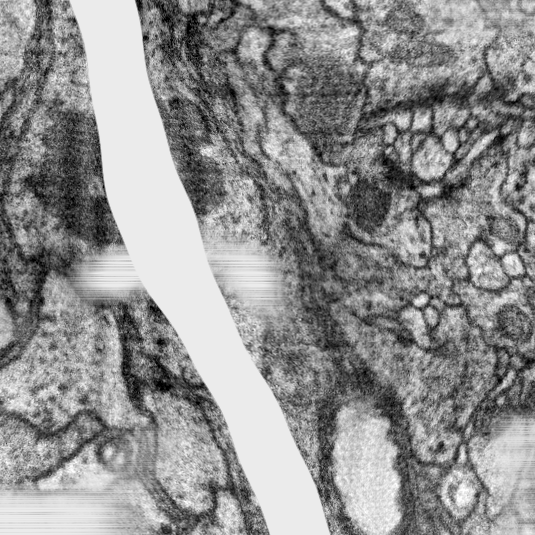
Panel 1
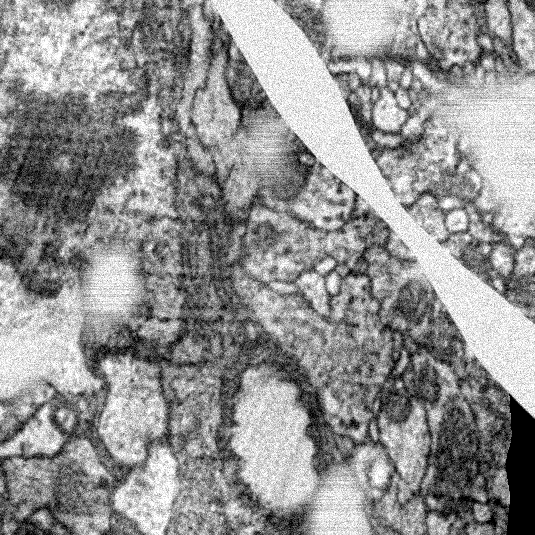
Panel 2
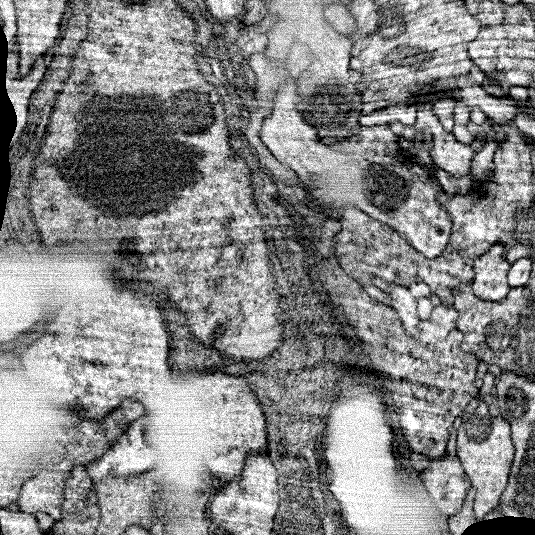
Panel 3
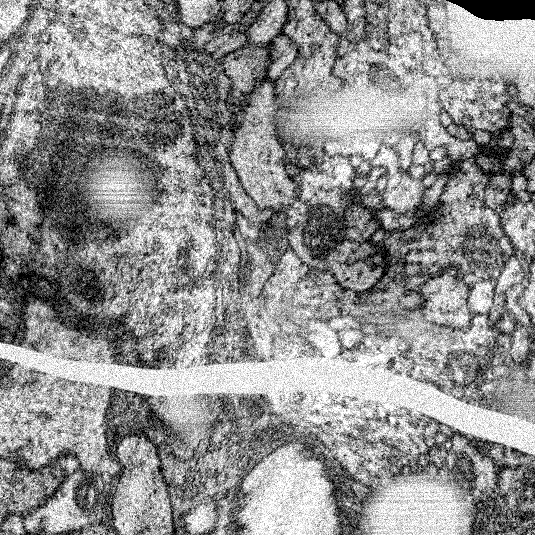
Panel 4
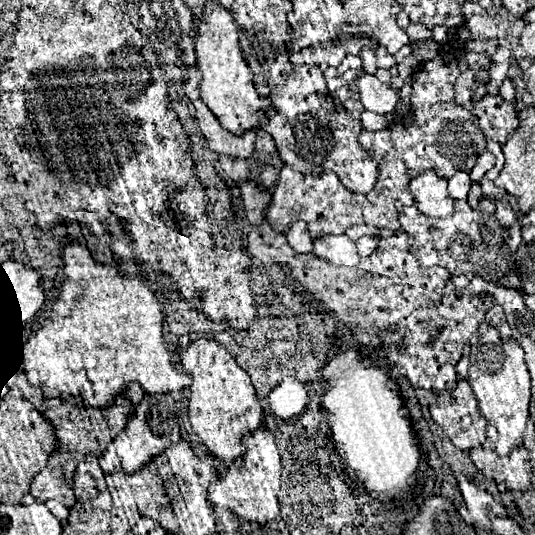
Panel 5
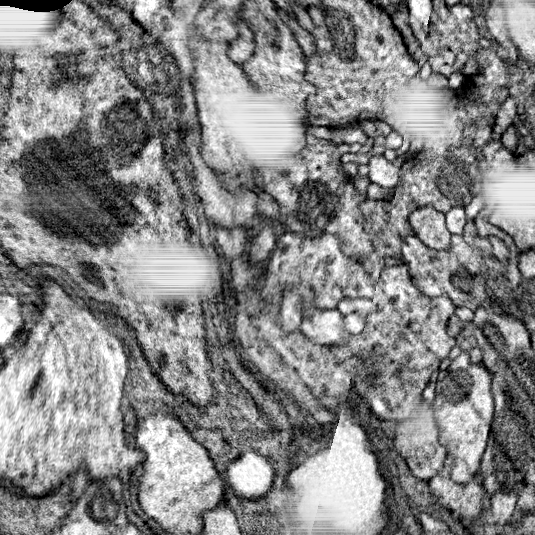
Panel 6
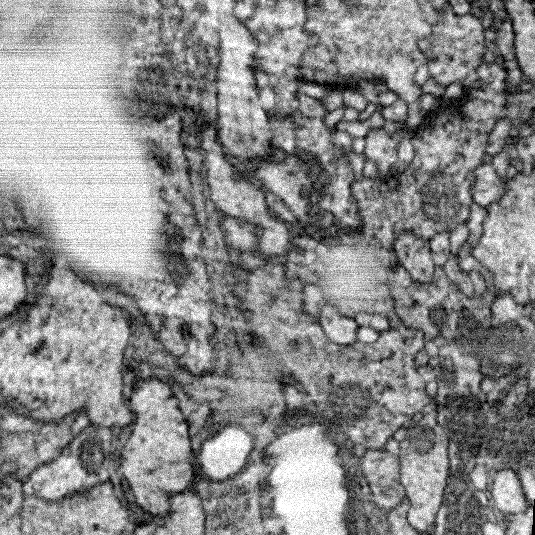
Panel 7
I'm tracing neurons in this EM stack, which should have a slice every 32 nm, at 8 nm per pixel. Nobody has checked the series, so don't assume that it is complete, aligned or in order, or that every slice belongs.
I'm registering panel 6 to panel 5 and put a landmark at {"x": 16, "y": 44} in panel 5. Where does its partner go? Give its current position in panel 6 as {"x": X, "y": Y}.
{"x": 9, "y": 112}

